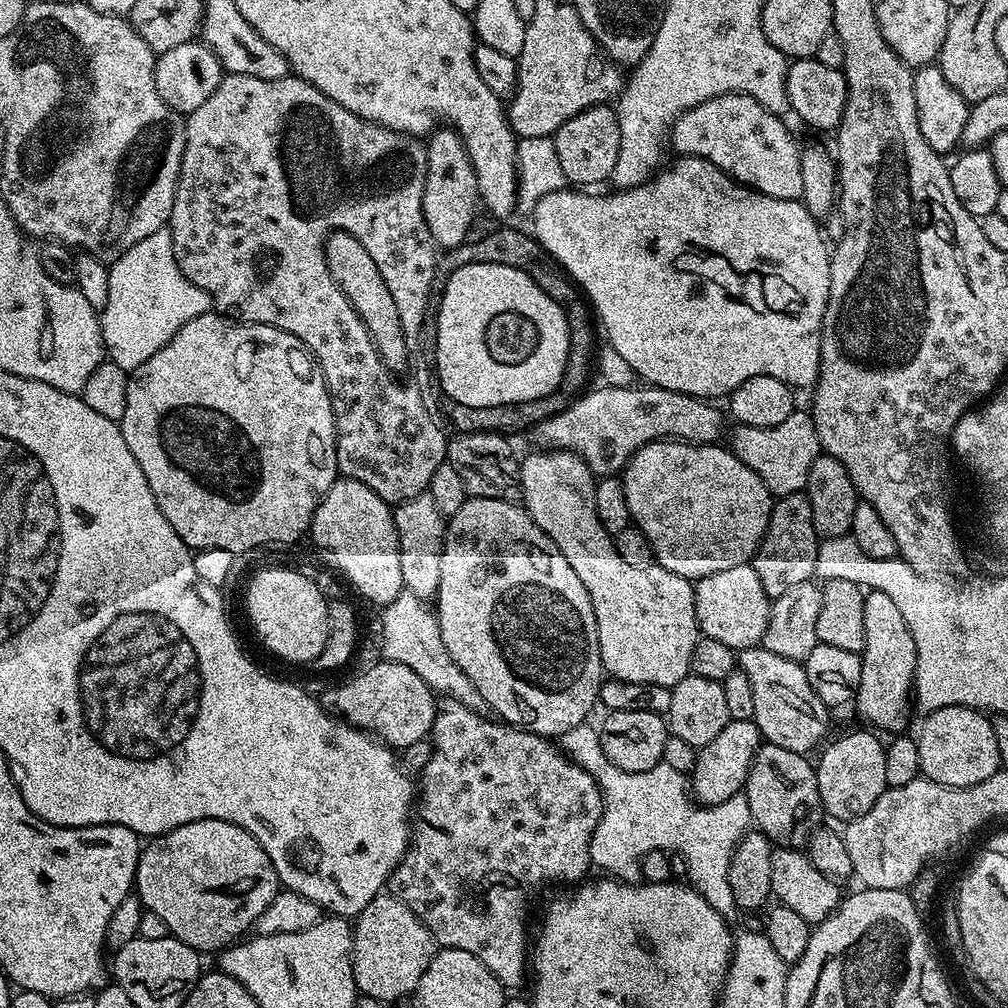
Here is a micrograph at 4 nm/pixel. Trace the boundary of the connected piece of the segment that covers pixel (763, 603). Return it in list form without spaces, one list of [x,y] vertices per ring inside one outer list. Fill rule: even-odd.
[[[751,563],[742,566],[733,566],[731,570],[722,570],[718,574],[704,576],[694,584],[694,610],[696,611],[696,621],[701,633],[717,642],[723,642],[725,646],[730,646],[737,650],[745,648],[755,648],[763,641],[766,634],[766,626],[770,622],[772,614],[772,600],[762,588],[762,581],[758,574],[752,569]]]

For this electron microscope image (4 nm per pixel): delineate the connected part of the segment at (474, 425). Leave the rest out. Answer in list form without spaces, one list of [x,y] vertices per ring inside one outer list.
[[[536,260],[523,261],[522,267],[528,273],[528,277],[543,292],[550,294],[550,298],[554,298],[554,302],[558,302],[558,306],[566,314],[566,322],[568,323],[568,365],[564,371],[563,390],[551,392],[546,398],[538,398],[530,402],[503,404],[502,406],[490,406],[489,408],[471,408],[470,406],[462,406],[453,400],[445,399],[443,401],[444,412],[448,415],[449,422],[456,427],[455,431],[457,433],[498,432],[513,434],[512,432],[520,432],[523,428],[529,427],[528,429],[531,429],[533,426],[541,424],[543,420],[548,420],[551,416],[556,416],[562,410],[566,410],[570,403],[570,396],[567,396],[564,391],[577,391],[576,393],[579,393],[585,387],[583,384],[588,380],[588,371],[593,371],[594,353],[598,348],[598,343],[596,344],[595,338],[592,337],[594,313],[579,287],[567,275],[557,271],[555,267],[552,267],[553,269],[547,268],[546,265],[539,264]]]

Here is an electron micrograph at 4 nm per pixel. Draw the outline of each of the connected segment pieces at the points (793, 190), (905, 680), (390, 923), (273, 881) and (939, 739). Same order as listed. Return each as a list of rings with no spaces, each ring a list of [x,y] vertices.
[[[731,92],[718,98],[710,98],[690,110],[686,110],[672,124],[670,144],[677,148],[680,156],[697,156],[718,166],[745,188],[766,194],[770,198],[800,200],[802,197],[802,166],[800,165],[801,145],[796,144],[790,129],[781,117],[766,110],[754,98],[741,92]]]
[[[869,591],[864,598],[862,619],[866,625],[866,638],[864,651],[859,653],[862,682],[858,682],[854,708],[860,711],[861,718],[868,723],[865,725],[881,733],[903,733],[907,729],[904,727],[908,724],[908,711],[912,712],[914,708],[916,648],[913,635],[889,595]]]
[[[381,894],[376,896],[355,917],[352,929],[352,969],[356,991],[360,996],[369,996],[375,1000],[391,1002],[400,1000],[403,996],[411,997],[415,993],[422,974],[426,974],[426,966],[436,956],[438,945],[436,939],[426,930],[424,923],[400,901],[395,894]]]
[[[195,820],[149,839],[143,845],[134,881],[134,892],[141,905],[147,911],[149,908],[171,935],[201,954],[219,953],[239,941],[281,888],[278,874],[259,842],[238,825],[221,820]]]
[[[962,705],[944,706],[923,717],[924,725],[920,728],[920,736],[916,740],[921,773],[927,779],[938,782],[942,786],[969,788],[978,782],[986,782],[996,772],[1001,771],[1002,765],[998,754],[998,741],[994,739],[991,719],[983,711]]]

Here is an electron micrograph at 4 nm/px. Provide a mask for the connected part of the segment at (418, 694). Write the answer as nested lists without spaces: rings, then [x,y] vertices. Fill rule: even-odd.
[[[385,659],[379,663],[370,665],[353,680],[330,689],[322,696],[325,709],[343,718],[353,728],[372,733],[393,750],[403,750],[414,742],[429,739],[438,707],[437,693],[407,666]]]

